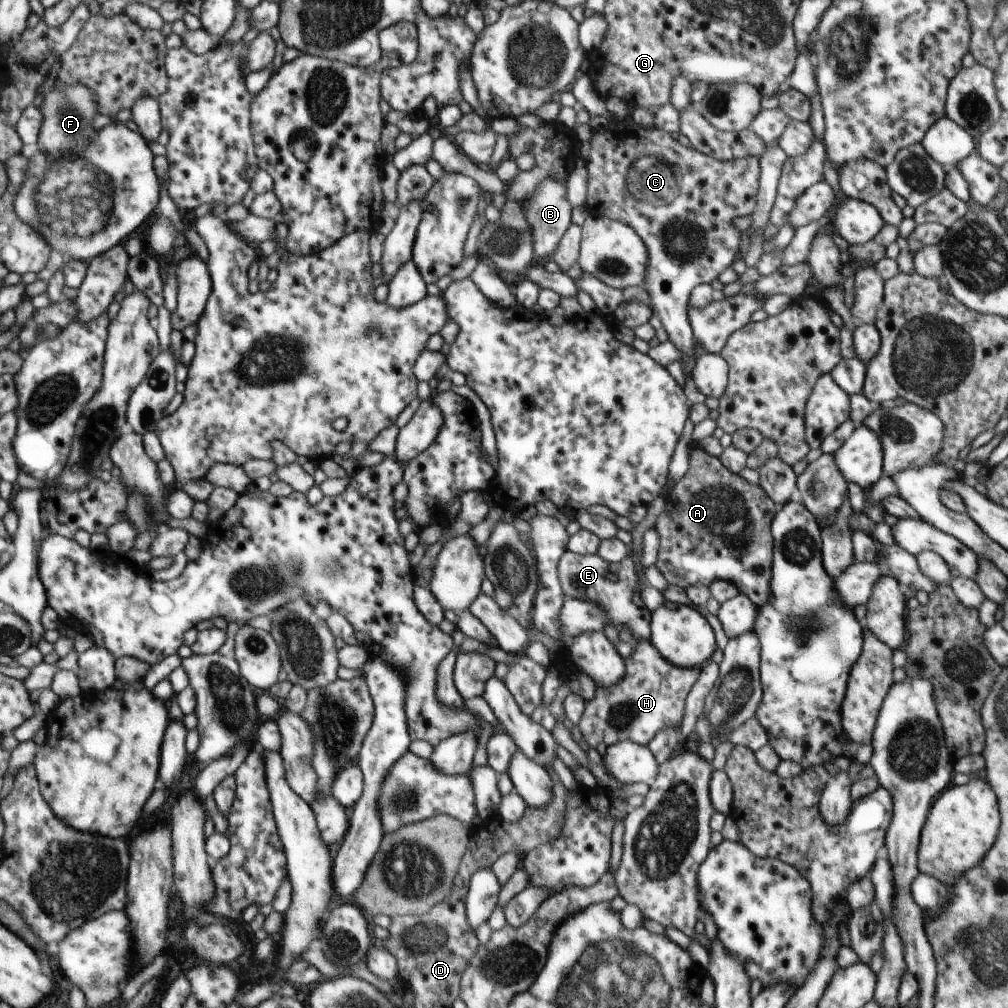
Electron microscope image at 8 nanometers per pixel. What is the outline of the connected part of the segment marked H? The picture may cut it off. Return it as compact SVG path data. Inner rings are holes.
M636 641L635 651L624 660L627 673L618 684L610 688L597 687L593 700L582 700L583 714L579 725L583 739L590 748L596 748L600 742L610 746L623 740L647 745L659 730L668 727L679 728L684 716L686 697L700 674L700 667L683 669L668 662L651 641Z

